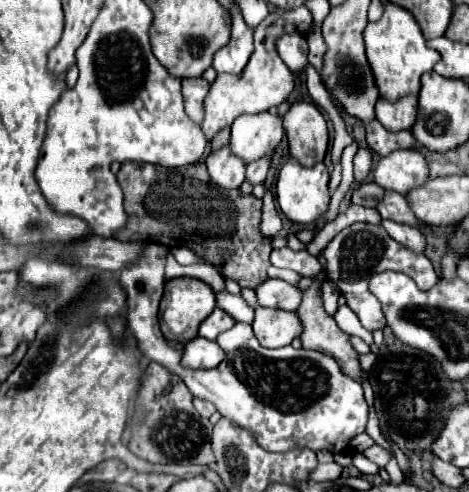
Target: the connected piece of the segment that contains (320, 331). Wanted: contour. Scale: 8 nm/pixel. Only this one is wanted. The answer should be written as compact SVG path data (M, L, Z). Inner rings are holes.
M315 280L307 290L303 290L303 298L301 298L301 306L297 308L295 312L303 324L303 334L301 334L301 342L303 342L303 348L309 348L309 350L317 350L317 352L323 352L323 354L329 354L333 356L341 370L347 372L351 378L355 378L357 382L361 382L359 374L361 374L361 366L359 366L359 360L357 360L357 352L351 348L349 344L349 336L345 332L339 330L339 326L335 324L335 320L325 312L323 308L323 300L321 300L321 284L319 280Z

